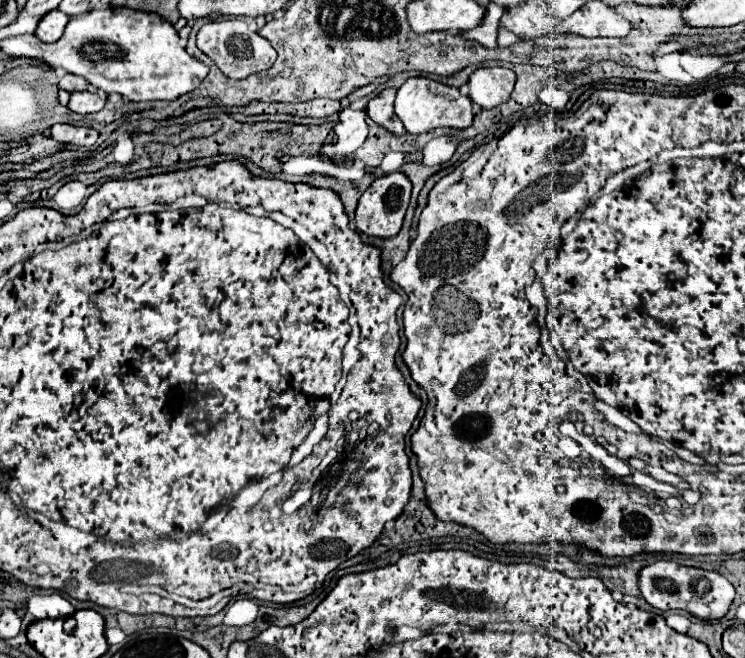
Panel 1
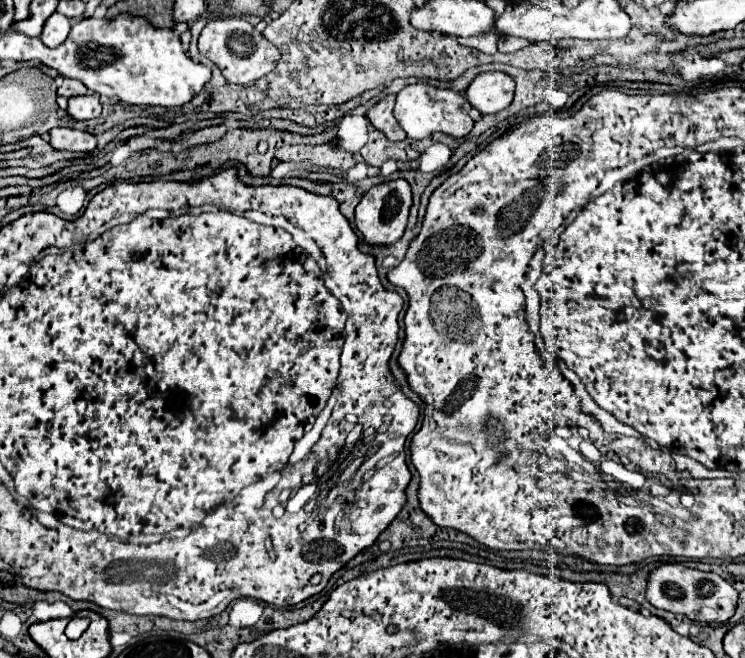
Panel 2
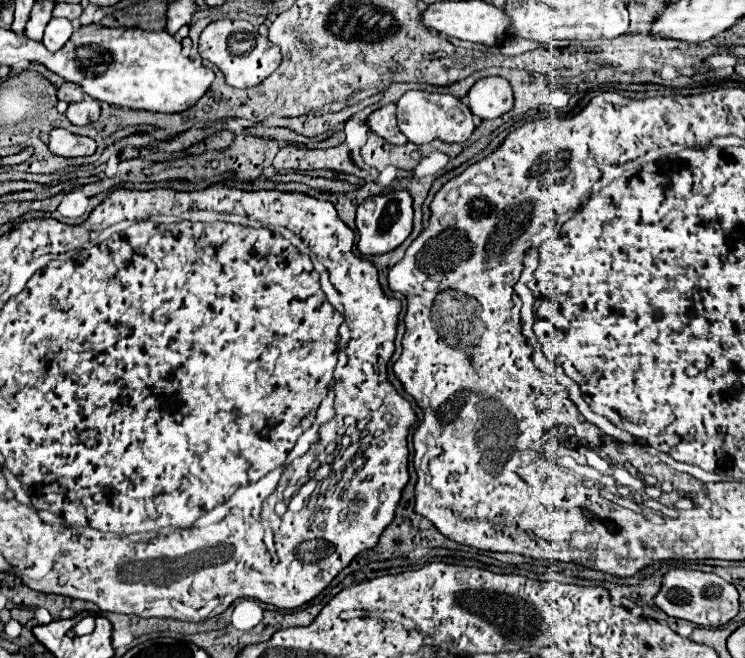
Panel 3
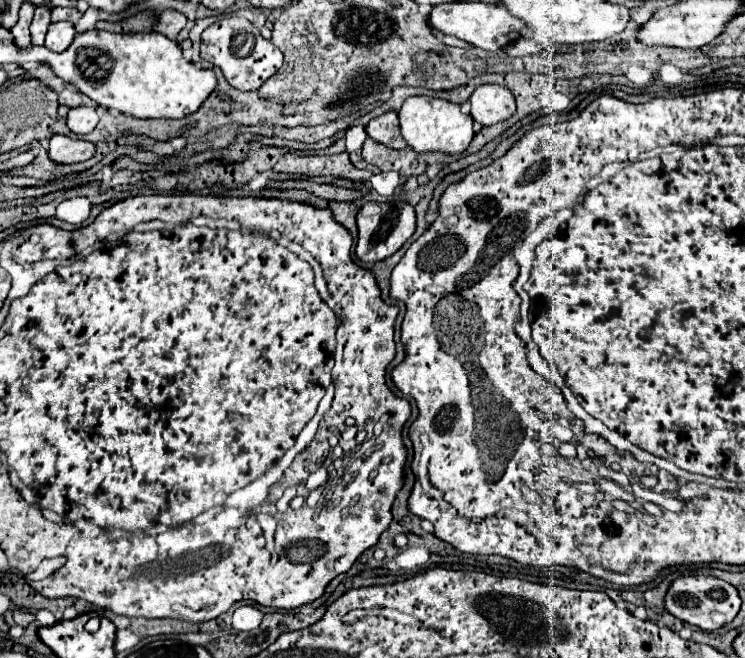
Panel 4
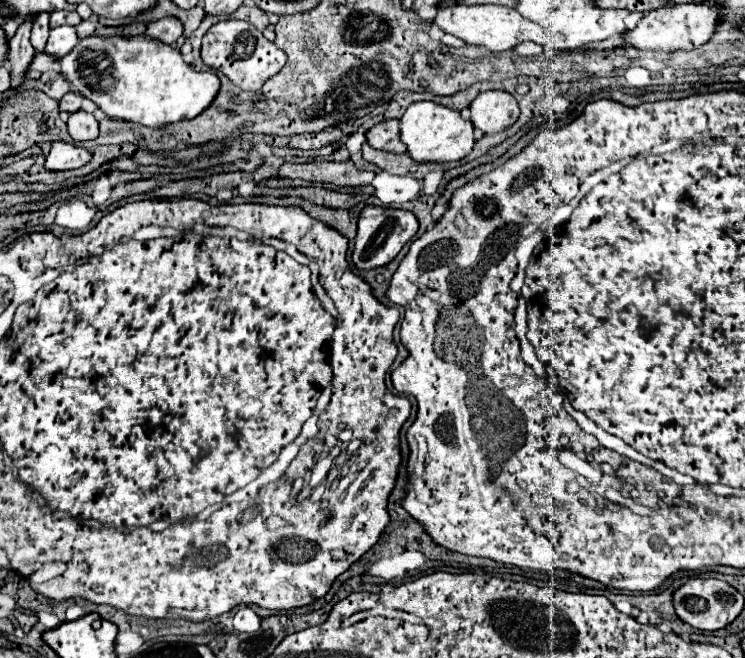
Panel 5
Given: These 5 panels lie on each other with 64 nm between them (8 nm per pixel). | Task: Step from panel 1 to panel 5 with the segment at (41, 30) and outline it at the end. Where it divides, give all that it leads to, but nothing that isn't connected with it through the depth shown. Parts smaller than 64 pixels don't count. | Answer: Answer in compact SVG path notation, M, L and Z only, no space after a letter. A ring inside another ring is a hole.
M58 26L50 30L50 38L46 44L46 54L52 54L56 58L66 56L72 52L72 48L78 44L78 34L74 26Z

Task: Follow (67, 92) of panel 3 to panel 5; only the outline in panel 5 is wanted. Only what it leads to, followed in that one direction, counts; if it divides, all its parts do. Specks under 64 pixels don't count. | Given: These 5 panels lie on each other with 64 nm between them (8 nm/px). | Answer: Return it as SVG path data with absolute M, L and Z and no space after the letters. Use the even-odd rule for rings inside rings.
M68 92L62 100L60 100L60 110L68 112L68 114L74 114L80 110L80 100L82 96L80 94L74 94L74 92Z

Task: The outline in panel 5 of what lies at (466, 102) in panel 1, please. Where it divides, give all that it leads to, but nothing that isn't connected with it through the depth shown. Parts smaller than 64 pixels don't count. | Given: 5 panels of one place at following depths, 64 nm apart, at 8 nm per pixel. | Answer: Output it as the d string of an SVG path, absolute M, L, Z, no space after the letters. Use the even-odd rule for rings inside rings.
M414 102L400 118L400 130L402 142L406 144L410 158L416 162L458 162L466 158L474 146L472 122L464 122L460 112L438 106L434 102Z

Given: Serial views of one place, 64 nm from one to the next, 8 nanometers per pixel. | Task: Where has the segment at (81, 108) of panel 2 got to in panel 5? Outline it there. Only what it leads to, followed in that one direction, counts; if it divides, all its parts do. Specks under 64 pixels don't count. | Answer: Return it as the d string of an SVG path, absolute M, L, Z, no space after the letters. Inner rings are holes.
M78 110L78 112L70 114L68 132L70 132L70 136L76 144L86 142L86 140L94 140L100 134L98 132L98 120L92 114L88 114L84 110Z

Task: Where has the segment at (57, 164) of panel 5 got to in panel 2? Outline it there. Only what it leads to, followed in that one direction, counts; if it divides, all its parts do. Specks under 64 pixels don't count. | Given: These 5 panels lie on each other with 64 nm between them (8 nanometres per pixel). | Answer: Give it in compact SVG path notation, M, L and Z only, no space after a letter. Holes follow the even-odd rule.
M52 128L50 146L56 150L70 150L70 152L94 152L96 136L70 128Z

